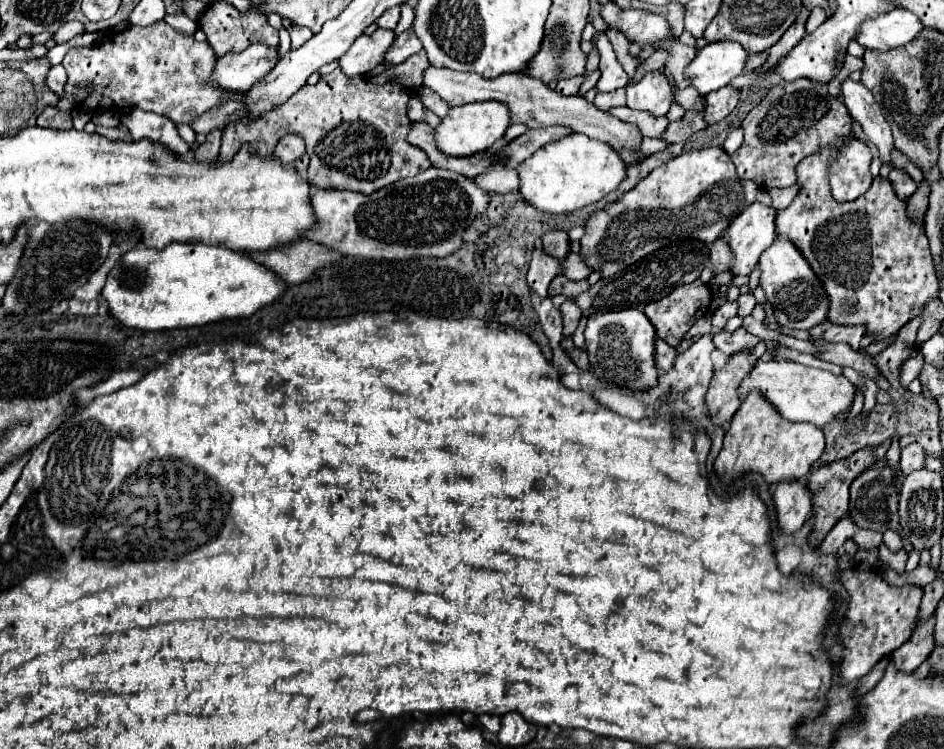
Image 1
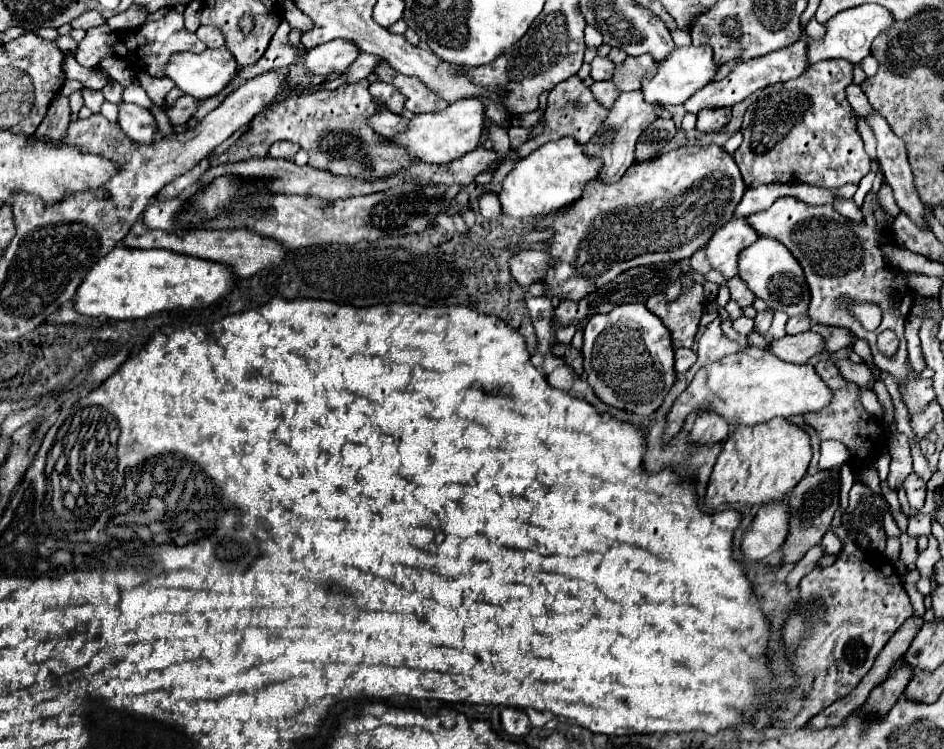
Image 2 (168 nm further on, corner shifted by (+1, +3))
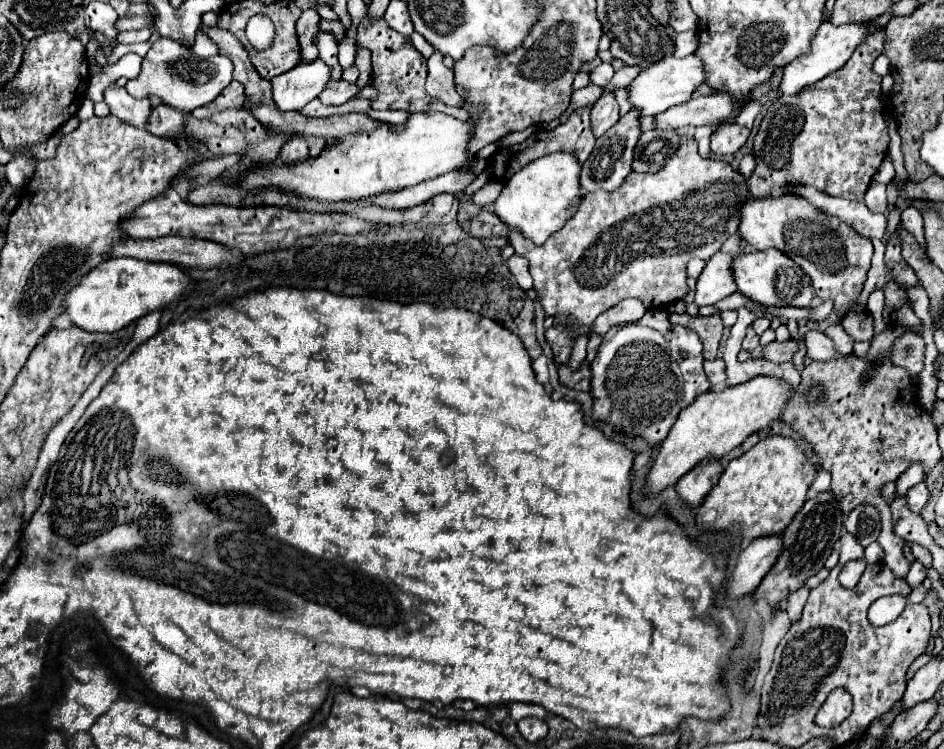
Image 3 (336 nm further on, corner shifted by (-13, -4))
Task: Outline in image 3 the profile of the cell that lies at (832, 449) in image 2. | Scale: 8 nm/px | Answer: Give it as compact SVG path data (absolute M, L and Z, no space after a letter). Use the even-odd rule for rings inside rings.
M819 470L815 482L811 484L811 490L813 492L823 492L823 490L829 490L829 486L831 486L831 474L827 470Z

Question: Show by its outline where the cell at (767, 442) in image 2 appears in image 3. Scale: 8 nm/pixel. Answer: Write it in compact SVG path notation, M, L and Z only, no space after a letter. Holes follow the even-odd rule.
M767 436L759 446L753 446L749 452L729 462L717 486L697 508L697 524L703 530L727 530L729 524L739 522L745 540L763 534L781 534L805 504L815 476L817 466L793 438Z

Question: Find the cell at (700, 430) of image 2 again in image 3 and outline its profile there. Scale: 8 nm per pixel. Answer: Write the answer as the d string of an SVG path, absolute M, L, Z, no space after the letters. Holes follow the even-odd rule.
M705 458L677 482L679 496L689 504L699 506L703 498L709 494L709 490L717 484L721 472L721 458Z

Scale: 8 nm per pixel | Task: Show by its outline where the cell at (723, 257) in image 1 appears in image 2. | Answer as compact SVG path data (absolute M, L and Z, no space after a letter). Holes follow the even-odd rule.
M703 251L693 253L691 259L689 259L689 265L691 265L691 269L695 269L697 273L707 273L707 271L711 269L711 267L709 267L709 261L707 261L707 257L705 257Z

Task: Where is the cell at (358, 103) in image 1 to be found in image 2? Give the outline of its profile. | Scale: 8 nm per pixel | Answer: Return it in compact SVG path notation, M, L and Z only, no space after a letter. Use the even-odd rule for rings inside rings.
M361 79L353 85L341 85L335 91L293 95L277 105L271 105L265 113L259 113L251 121L251 129L241 135L239 141L223 155L209 155L207 159L211 165L219 165L229 161L245 161L249 157L265 157L273 143L289 139L309 153L309 165L315 169L361 179L387 177L403 167L409 167L411 159L403 147L385 143L383 137L373 133L373 129L367 125L367 119L381 109L385 107L375 105L367 79Z

